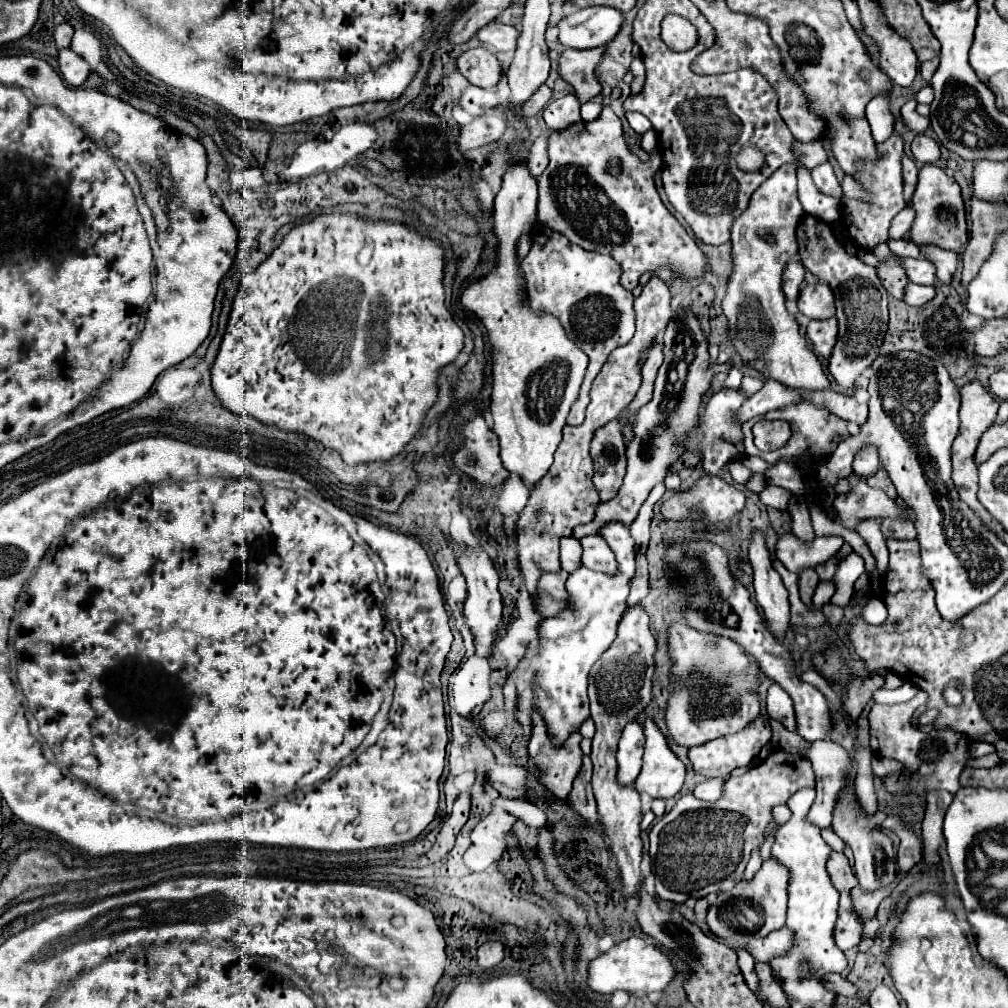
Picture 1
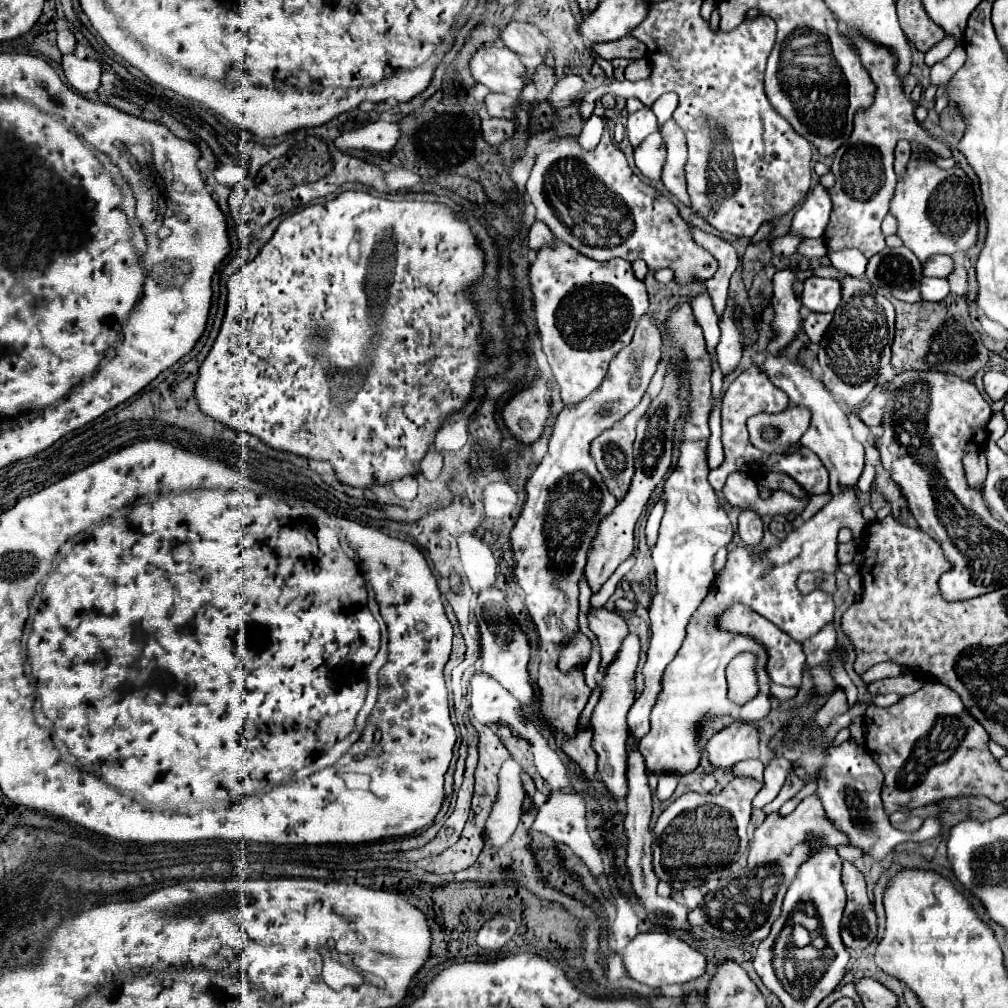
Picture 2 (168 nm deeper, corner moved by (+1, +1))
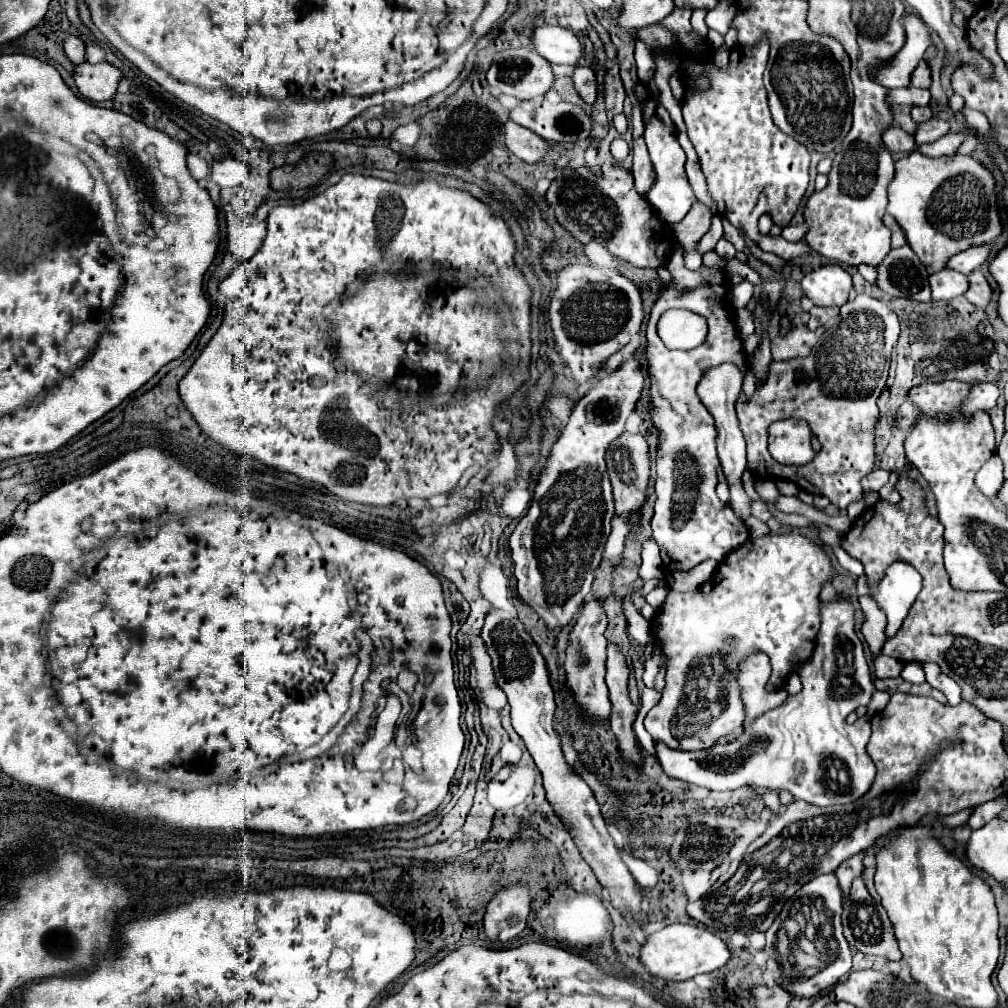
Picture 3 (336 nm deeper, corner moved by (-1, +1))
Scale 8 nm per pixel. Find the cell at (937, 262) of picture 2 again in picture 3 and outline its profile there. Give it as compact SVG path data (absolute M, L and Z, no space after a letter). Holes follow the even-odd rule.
M992 243L980 245L980 247L970 247L970 249L954 255L954 257L948 261L948 267L950 267L950 269L956 269L956 271L960 271L960 273L970 275L972 271L980 269L980 267L988 261L992 247L994 247Z

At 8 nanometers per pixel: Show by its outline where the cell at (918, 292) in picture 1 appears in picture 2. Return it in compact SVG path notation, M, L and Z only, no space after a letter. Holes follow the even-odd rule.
M922 277L920 289L922 289L922 301L942 301L950 293L948 281L936 277Z

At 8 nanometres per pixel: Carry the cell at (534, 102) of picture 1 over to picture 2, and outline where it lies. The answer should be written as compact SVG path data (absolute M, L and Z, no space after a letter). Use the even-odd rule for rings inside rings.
M568 75L568 77L564 77L564 79L560 79L560 81L556 83L556 87L554 87L552 93L548 95L546 103L548 103L552 109L566 107L566 105L570 105L570 103L580 95L582 87L584 87L584 81L582 81L580 77Z

